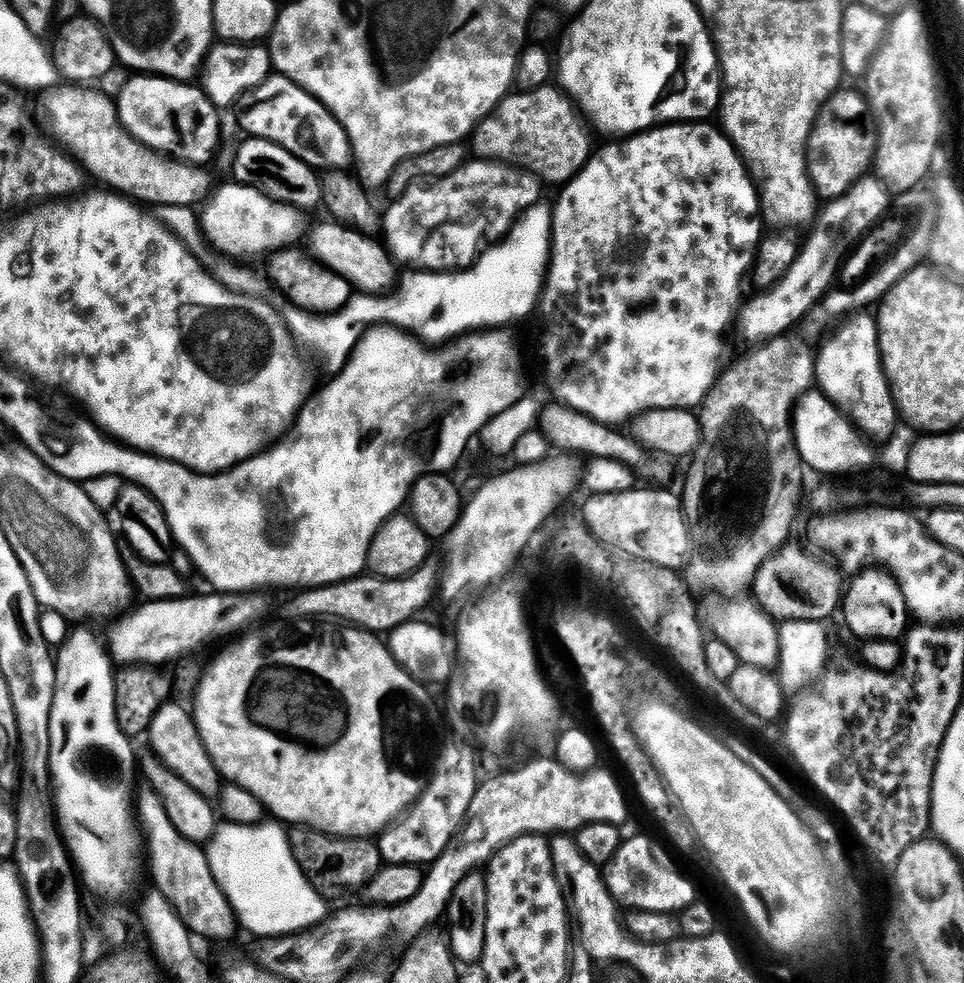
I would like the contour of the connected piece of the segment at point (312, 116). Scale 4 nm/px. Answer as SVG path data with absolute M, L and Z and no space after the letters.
M273 74L254 91L241 96L238 115L245 137L274 142L282 146L282 150L290 150L290 154L294 154L314 170L339 172L347 169L347 164L353 163L352 144L334 114L321 100L317 100L285 76Z

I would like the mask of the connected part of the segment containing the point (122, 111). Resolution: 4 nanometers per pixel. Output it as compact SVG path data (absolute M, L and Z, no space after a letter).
M136 74L129 79L118 99L119 118L125 131L145 148L173 161L204 166L220 147L221 113L208 99L203 87L163 76Z

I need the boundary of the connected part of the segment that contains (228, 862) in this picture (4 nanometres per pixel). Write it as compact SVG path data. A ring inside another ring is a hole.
M260 822L255 826L225 823L217 827L215 836L206 848L208 859L212 862L212 873L236 911L237 921L241 925L248 924L253 937L288 938L293 934L307 933L325 919L324 900L320 897L323 895L304 877L304 871L292 853L288 832L279 823L266 823Z

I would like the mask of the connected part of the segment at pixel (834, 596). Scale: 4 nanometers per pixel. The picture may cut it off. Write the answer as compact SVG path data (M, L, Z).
M792 546L777 552L774 557L777 572L772 572L773 565L767 562L761 566L756 576L754 596L759 607L778 622L827 621L827 616L834 615L836 607L838 612L842 604L842 573L835 563L829 563L824 560L812 560L810 553Z

